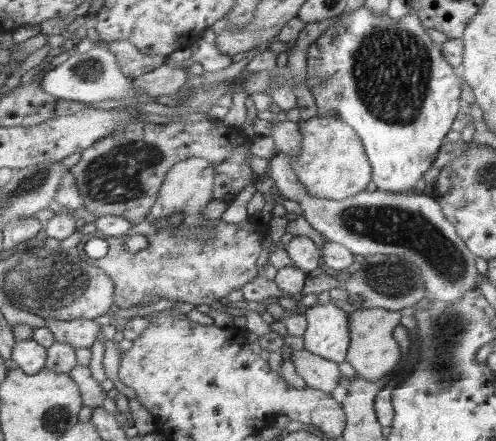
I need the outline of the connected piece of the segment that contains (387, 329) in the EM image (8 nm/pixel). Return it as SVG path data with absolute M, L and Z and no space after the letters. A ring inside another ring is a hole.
M384 308L357 309L348 312L347 319L349 319L350 328L350 348L346 362L353 367L355 375L375 382L385 374L389 374L399 364L399 360L404 358L399 344L393 337L393 328L401 320L399 311L388 311Z

